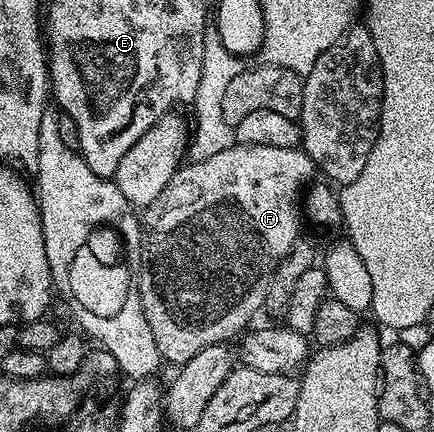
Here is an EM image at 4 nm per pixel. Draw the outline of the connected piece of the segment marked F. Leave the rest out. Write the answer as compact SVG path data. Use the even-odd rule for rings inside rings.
M233 145L225 148L225 152L217 152L201 162L191 162L180 166L179 171L165 184L161 196L153 200L141 214L141 241L139 243L139 261L137 263L137 281L141 292L141 306L145 308L145 318L149 320L149 328L153 328L153 336L157 340L157 348L164 359L174 364L182 364L193 360L197 352L210 346L230 343L230 338L242 335L248 329L251 317L264 309L266 293L269 291L275 270L289 256L296 242L300 241L299 214L301 218L301 192L306 191L309 183L316 177L317 167L302 148L273 148L272 146Z

